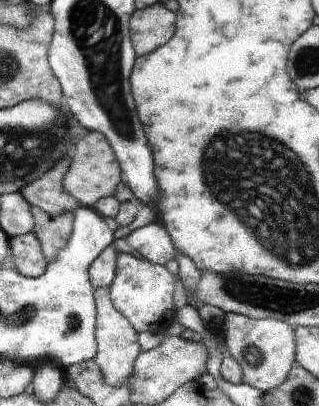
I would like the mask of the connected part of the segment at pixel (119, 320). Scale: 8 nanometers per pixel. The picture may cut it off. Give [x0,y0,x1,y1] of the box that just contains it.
[94,288,142,387]

